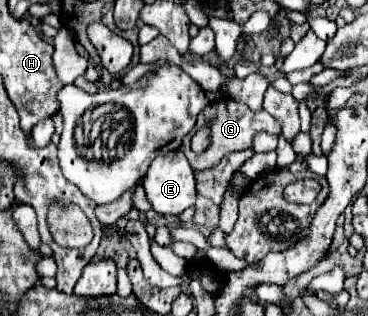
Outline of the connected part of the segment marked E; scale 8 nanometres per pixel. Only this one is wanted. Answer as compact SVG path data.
M180 150L158 156L142 180L152 208L160 214L182 214L196 202L196 178L190 162Z

